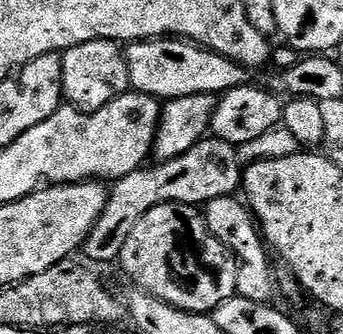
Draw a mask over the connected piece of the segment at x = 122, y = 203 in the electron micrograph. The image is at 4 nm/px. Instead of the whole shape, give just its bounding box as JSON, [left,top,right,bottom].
[82,136,242,263]

